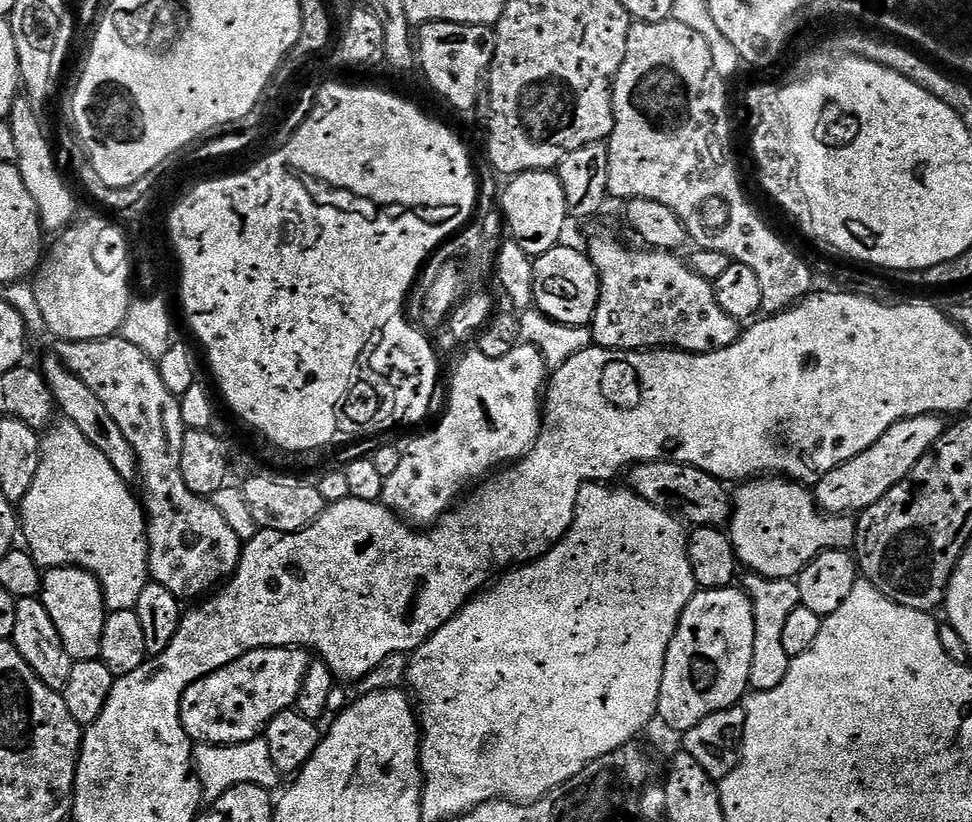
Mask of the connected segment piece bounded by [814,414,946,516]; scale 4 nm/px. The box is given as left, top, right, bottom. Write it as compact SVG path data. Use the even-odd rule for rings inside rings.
M940 414L900 420L890 426L890 430L886 430L886 434L882 434L874 446L862 450L862 454L850 458L850 462L842 462L842 466L820 477L814 485L816 504L820 511L830 516L847 516L859 514L865 508L874 506L874 502L898 486L898 482L902 482L902 478L906 478L906 474L910 474L910 470L914 470L920 459L934 447L938 438L944 436L944 420L945 417Z

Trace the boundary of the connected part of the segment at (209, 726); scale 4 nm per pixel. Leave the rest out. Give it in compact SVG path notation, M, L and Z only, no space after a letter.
M302 648L254 650L230 662L230 666L222 666L217 672L212 672L205 680L194 682L180 699L182 726L186 734L196 744L241 744L261 739L268 723L295 705L310 663L308 656L309 653Z

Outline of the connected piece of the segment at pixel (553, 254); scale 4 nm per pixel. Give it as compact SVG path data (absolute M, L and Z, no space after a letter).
M557 246L546 250L546 254L535 257L532 262L534 270L534 304L541 314L548 316L554 323L570 327L591 325L598 300L600 298L600 279L594 262L587 251L576 248Z

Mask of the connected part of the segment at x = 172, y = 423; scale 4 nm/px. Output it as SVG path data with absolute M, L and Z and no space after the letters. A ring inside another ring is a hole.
M123 334L86 342L65 340L59 347L58 355L61 362L82 382L86 382L90 390L94 390L98 402L102 402L102 406L106 406L106 411L110 413L110 418L118 422L118 430L126 434L126 442L130 442L138 458L140 467L138 484L144 487L142 507L148 533L148 574L151 583L166 586L166 590L170 590L170 594L178 598L200 595L203 597L211 593L221 581L236 571L242 541L238 534L234 534L230 522L226 522L226 518L222 518L220 511L213 506L211 499L194 494L182 478L180 459L182 438L186 429L182 422L180 397L166 390L166 382L162 382L157 361L150 359L142 350L138 350L138 346L134 346L134 342L130 342Z

